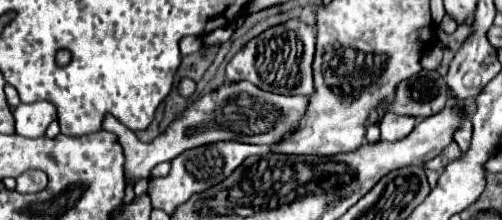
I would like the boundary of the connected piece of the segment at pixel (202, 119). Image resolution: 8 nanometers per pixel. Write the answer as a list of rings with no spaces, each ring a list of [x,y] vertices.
[[[239,81],[239,83],[223,83],[213,93],[207,93],[197,101],[189,103],[181,111],[181,115],[173,119],[169,127],[149,143],[141,143],[137,137],[133,137],[133,131],[121,125],[113,115],[105,115],[101,127],[119,137],[119,143],[123,145],[125,157],[127,157],[125,177],[127,179],[131,177],[133,181],[137,181],[141,177],[149,177],[149,171],[157,163],[171,161],[187,149],[209,145],[215,141],[231,139],[231,141],[243,141],[243,143],[273,145],[299,127],[299,121],[305,113],[305,105],[307,105],[307,97],[267,93],[249,81]]]

